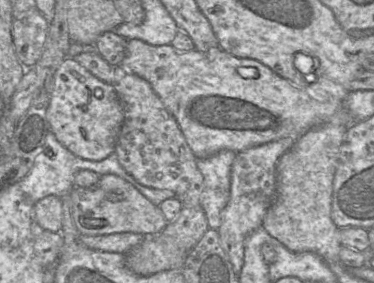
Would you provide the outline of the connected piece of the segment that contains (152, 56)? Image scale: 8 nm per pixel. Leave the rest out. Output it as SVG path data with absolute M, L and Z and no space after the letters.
M141 40L127 41L126 55L121 63L130 73L146 80L176 119L190 149L197 159L208 158L222 150L235 153L282 138L299 138L310 129L323 124L346 126L354 120L344 103L319 102L282 78L269 67L252 60L236 58L219 47L207 52L179 52L171 44L152 46Z

